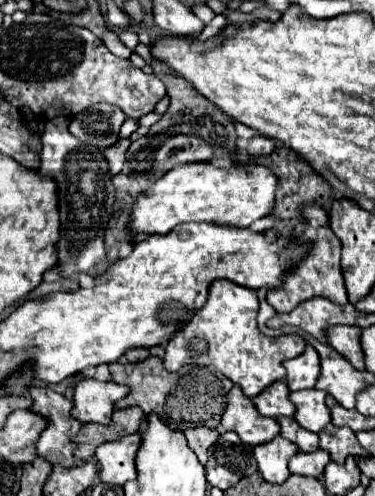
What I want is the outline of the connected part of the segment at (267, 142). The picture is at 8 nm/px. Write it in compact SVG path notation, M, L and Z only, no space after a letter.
M255 135L251 139L237 139L237 149L245 149L247 153L253 153L253 155L269 155L273 149L275 149L275 141L269 139L269 137L263 137L263 135Z

